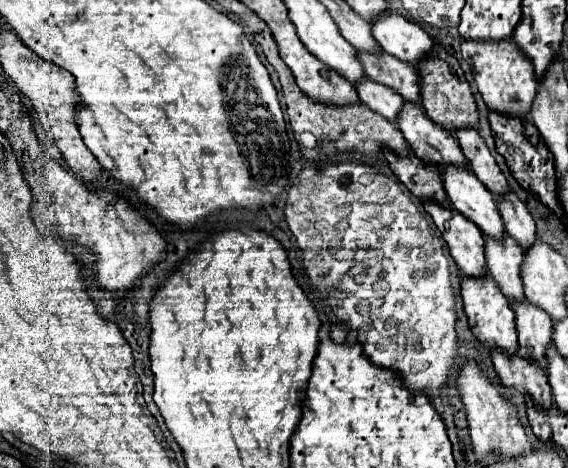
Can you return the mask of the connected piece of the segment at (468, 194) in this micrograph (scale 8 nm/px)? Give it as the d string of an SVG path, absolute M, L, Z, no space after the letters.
M445 168L443 184L455 210L471 220L485 236L495 240L505 238L505 226L497 202L471 170Z

